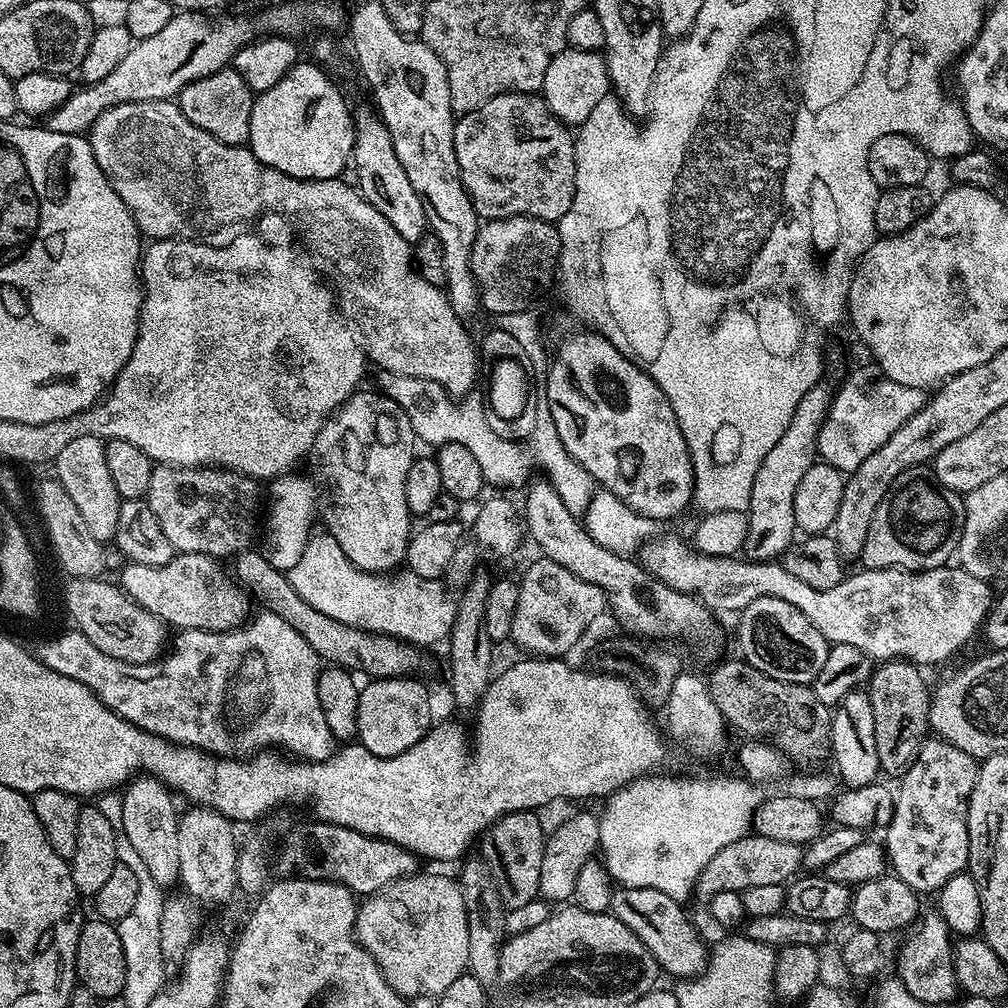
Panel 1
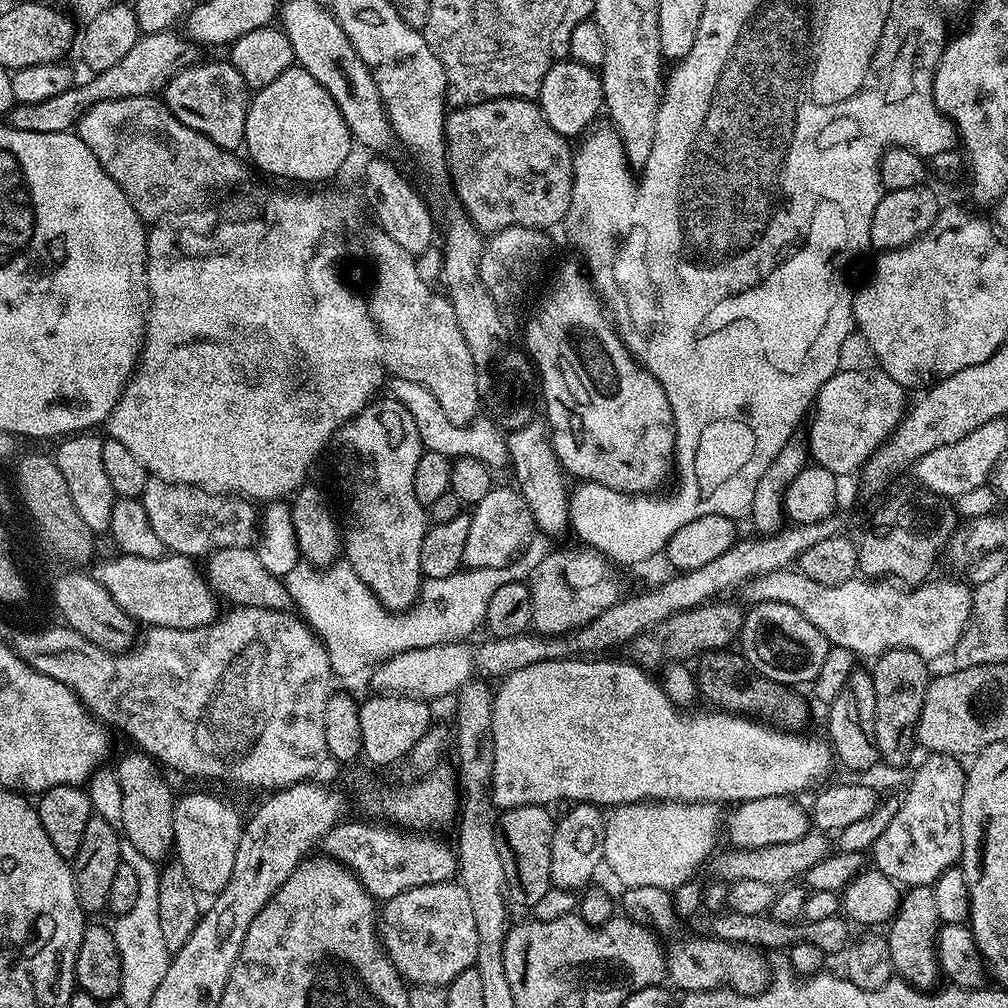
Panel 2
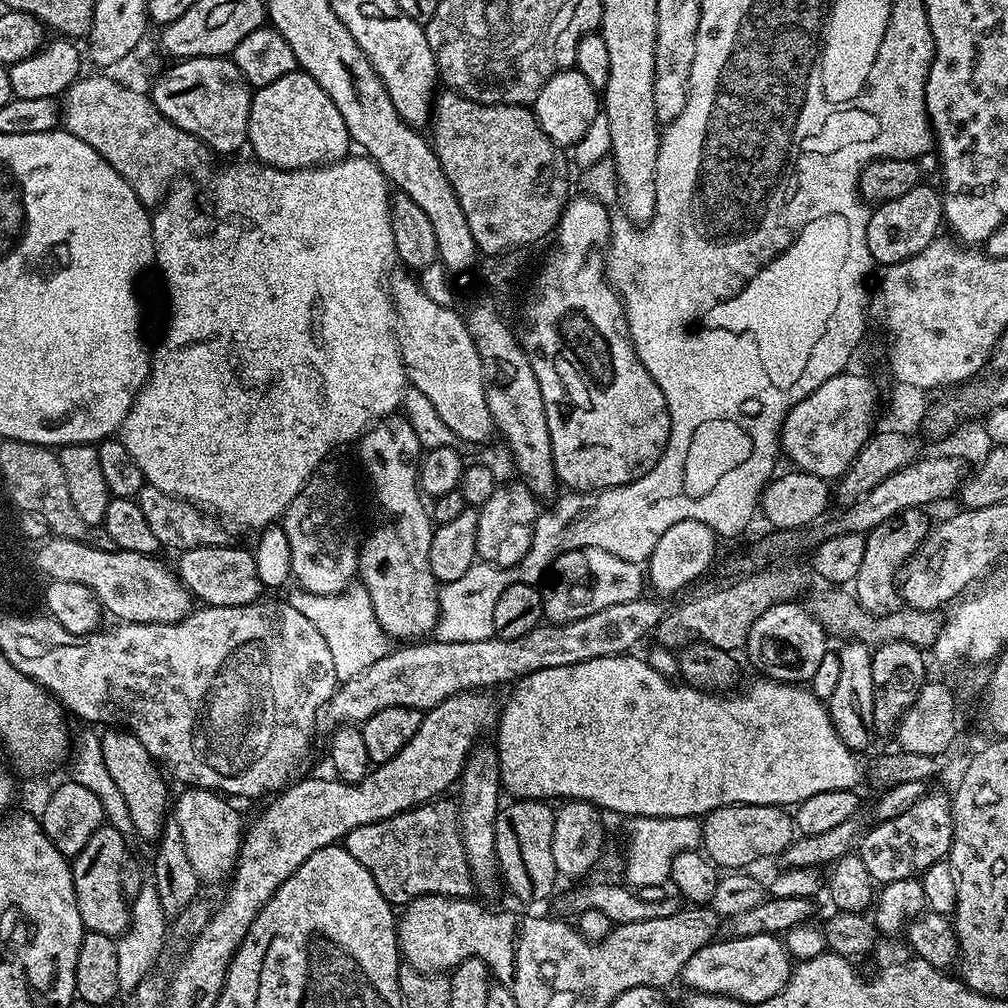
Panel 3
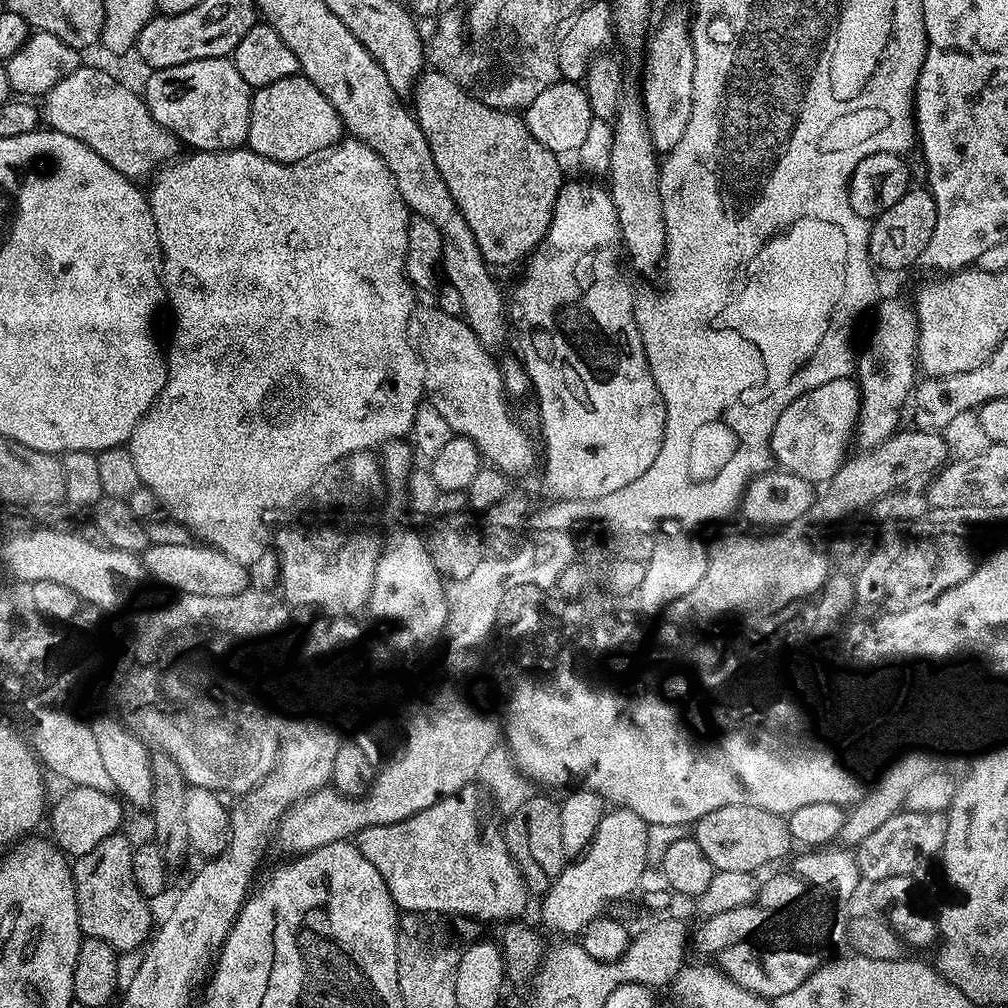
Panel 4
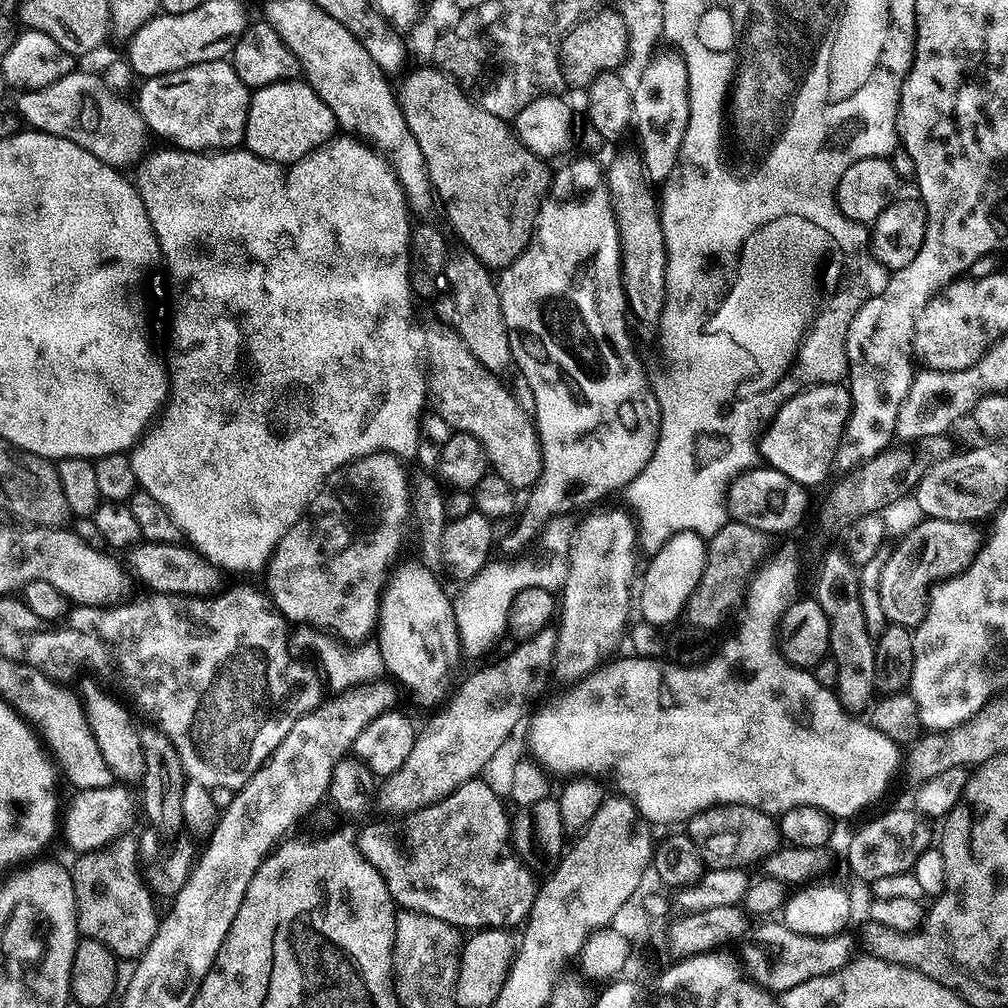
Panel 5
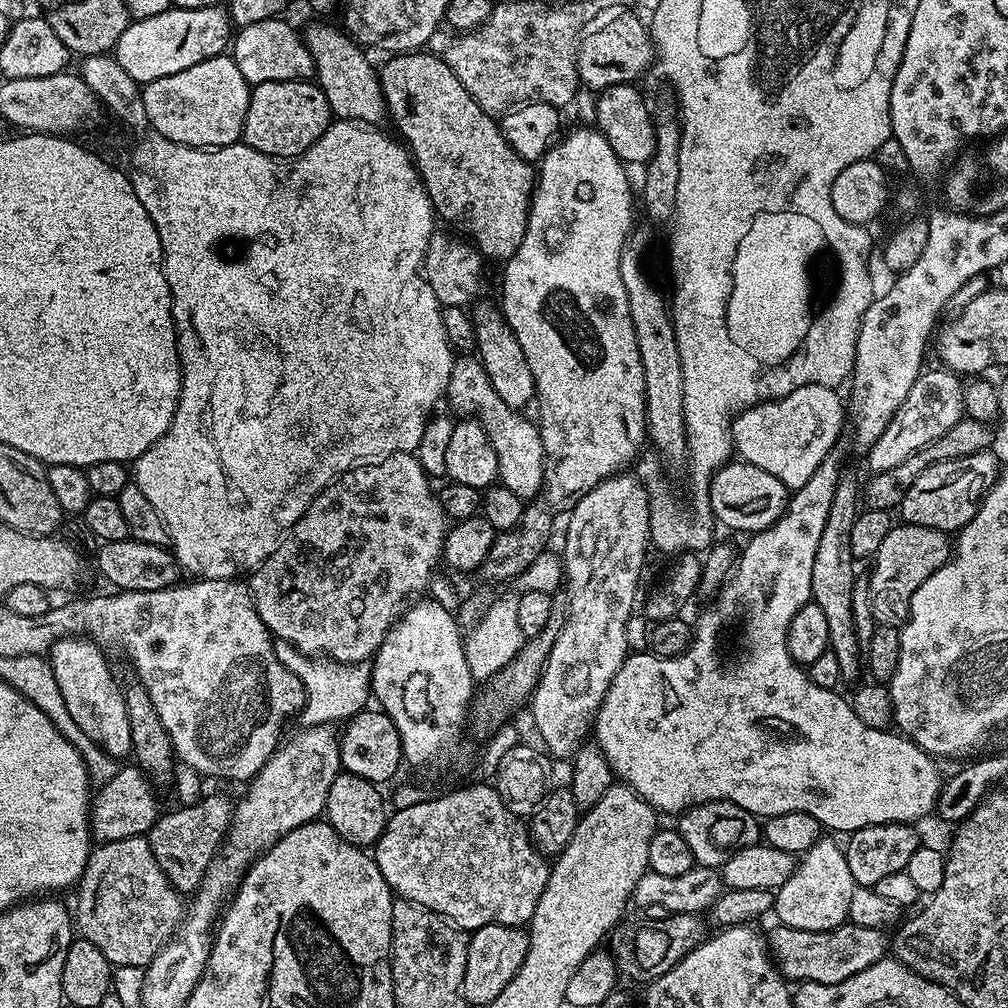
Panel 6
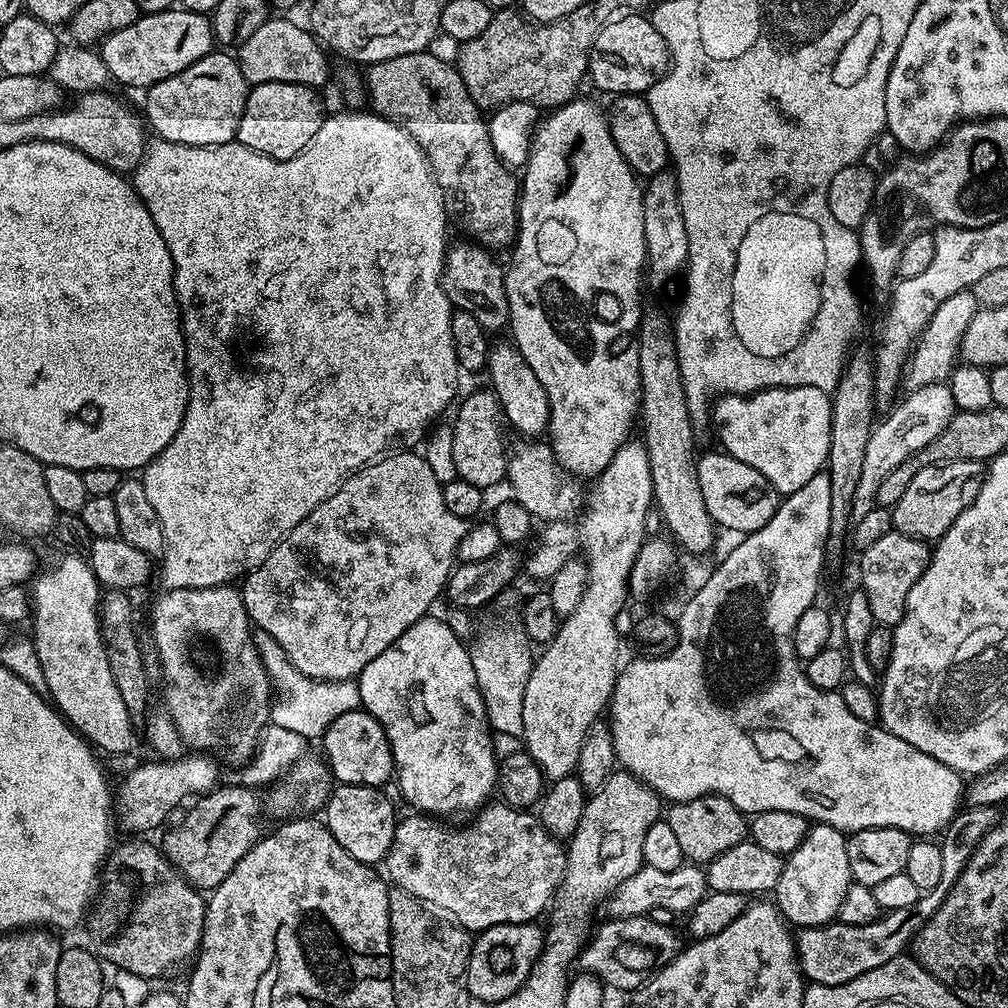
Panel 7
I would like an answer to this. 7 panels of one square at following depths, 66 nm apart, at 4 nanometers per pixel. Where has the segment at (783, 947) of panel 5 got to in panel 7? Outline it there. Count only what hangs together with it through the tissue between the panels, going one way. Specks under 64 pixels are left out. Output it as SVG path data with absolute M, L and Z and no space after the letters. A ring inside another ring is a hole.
M965 807L956 813L951 824L944 829L939 841L942 850L942 882L934 886L934 890L925 892L914 902L914 906L906 906L906 910L884 912L880 919L866 926L850 926L839 922L818 925L816 928L801 928L796 941L796 959L805 981L819 986L825 984L831 988L839 988L850 983L854 978L866 974L870 970L878 970L878 966L886 966L890 958L901 955L904 948L915 941L924 923L942 906L942 902L950 894L950 890L976 853L976 848L983 842L984 835L998 823L998 812L995 807Z

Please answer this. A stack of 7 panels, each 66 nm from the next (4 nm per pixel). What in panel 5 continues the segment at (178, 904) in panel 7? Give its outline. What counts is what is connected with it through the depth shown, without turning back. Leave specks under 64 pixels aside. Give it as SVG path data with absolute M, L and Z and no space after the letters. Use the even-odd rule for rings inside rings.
M131 835L112 840L104 848L86 852L75 857L76 865L71 865L70 871L74 882L76 895L76 926L81 937L102 942L117 958L124 962L132 962L146 951L154 941L159 930L161 913L156 913L156 900L140 873L140 848L132 841Z

